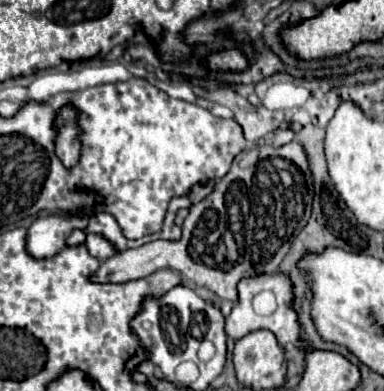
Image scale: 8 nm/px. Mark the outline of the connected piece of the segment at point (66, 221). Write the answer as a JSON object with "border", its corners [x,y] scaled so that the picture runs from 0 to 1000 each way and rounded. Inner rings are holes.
{"border":[[[185,547],[180,558],[117,552],[96,558],[70,598],[70,645],[91,660],[133,660],[159,645],[174,624],[174,604],[190,583],[227,583],[232,552]]]}

